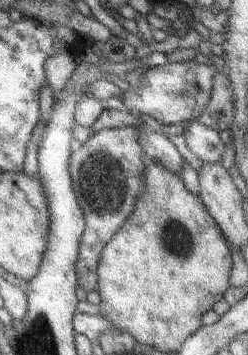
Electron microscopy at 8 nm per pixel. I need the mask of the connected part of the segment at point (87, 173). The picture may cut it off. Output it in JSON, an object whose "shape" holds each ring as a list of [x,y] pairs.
{"shape":[[[120,126],[116,128],[103,128],[93,132],[76,151],[70,152],[67,163],[71,188],[76,201],[81,203],[84,213],[84,231],[78,242],[76,261],[74,261],[77,285],[86,292],[96,290],[96,263],[100,249],[108,243],[108,239],[120,229],[126,221],[126,217],[132,213],[136,203],[136,197],[140,197],[142,191],[142,173],[146,160],[140,143],[136,141],[139,130],[146,131],[140,126]]]}

